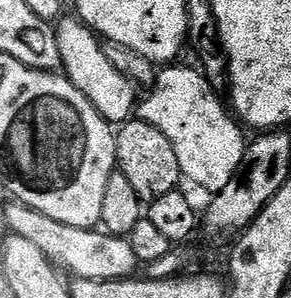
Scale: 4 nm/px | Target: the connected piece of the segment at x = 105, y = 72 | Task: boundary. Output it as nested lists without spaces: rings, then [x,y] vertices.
[[[77,18],[57,21],[56,31],[62,58],[61,71],[69,78],[72,86],[92,102],[92,106],[112,126],[121,126],[135,115],[140,103],[139,89],[108,58],[102,49],[103,41],[87,24]]]

